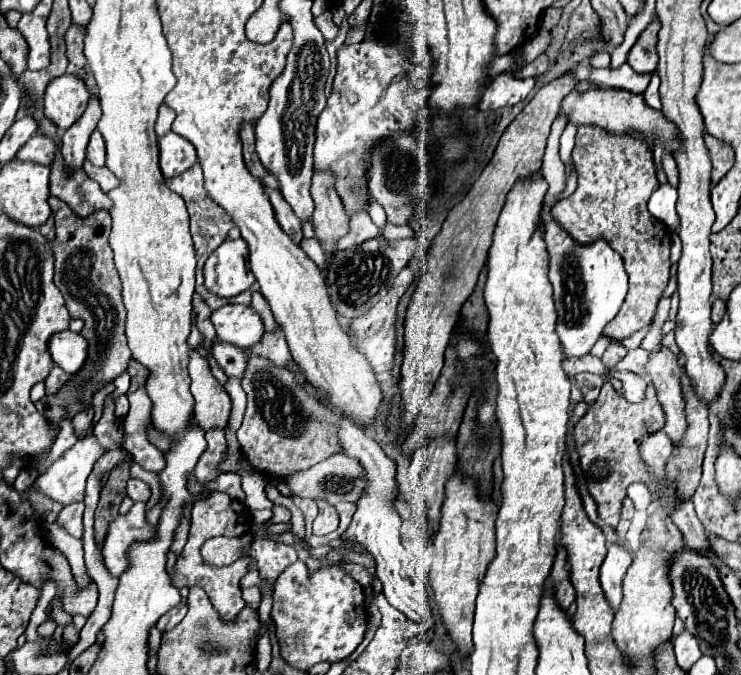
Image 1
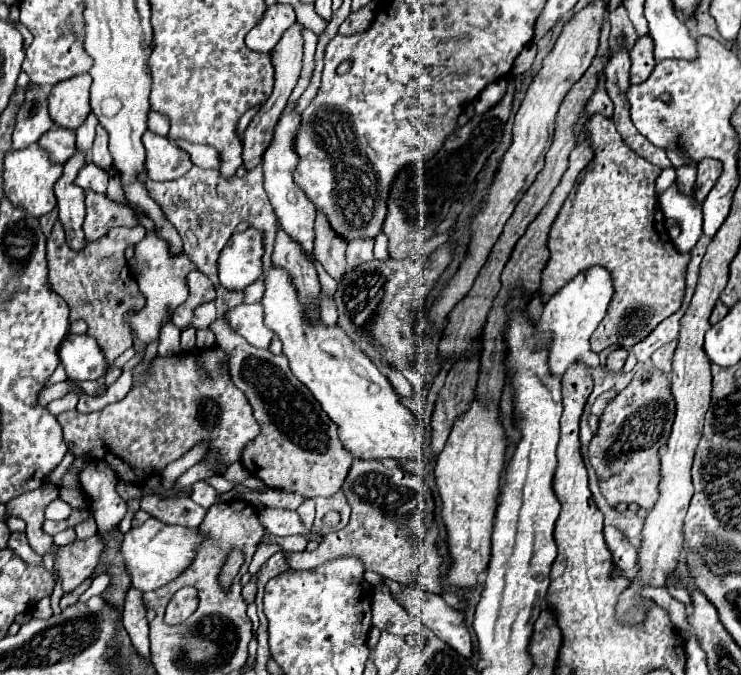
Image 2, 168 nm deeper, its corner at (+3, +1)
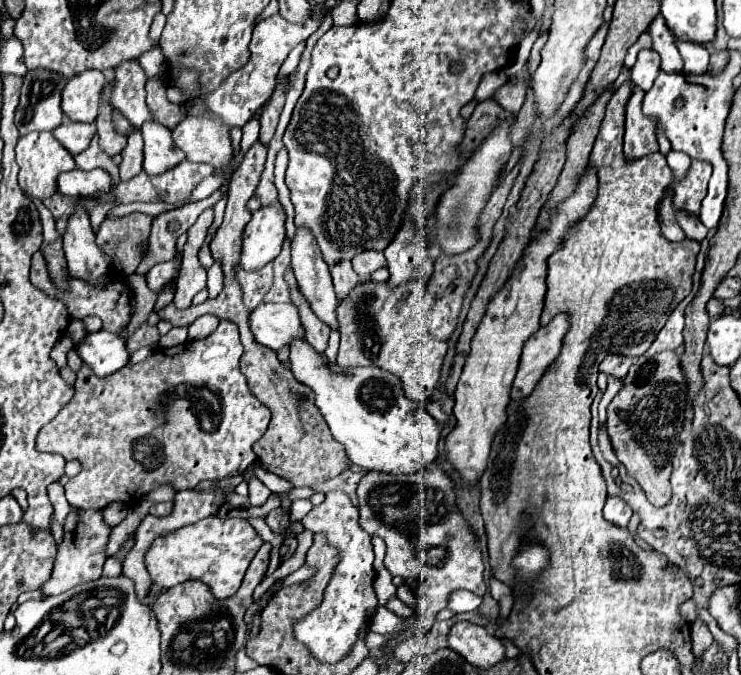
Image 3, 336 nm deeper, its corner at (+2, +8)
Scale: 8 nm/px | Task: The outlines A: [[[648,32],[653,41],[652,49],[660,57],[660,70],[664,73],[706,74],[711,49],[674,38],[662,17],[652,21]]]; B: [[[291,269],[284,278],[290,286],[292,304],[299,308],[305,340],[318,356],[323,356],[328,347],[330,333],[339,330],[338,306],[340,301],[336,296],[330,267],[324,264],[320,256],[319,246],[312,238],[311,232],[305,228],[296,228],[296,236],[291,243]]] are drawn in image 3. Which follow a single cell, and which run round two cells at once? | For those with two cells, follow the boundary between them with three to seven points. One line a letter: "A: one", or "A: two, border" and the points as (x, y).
A: two, border (675, 38), (675, 45), (682, 59), (684, 71)
B: two, border (291, 269), (299, 294), (307, 303), (307, 306), (332, 330)

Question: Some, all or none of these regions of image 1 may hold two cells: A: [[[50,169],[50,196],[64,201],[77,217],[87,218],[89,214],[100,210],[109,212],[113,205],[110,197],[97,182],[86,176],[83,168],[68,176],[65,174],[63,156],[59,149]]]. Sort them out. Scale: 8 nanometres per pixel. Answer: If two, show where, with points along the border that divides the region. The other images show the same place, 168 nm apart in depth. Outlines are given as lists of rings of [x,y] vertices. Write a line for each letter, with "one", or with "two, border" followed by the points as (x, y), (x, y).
A: one

